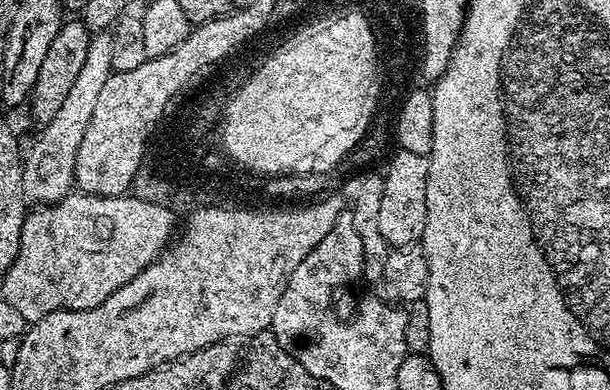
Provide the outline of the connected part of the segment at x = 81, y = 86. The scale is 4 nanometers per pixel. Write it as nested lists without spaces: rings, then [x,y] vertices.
[[[93,35],[90,42],[90,50],[86,50],[86,62],[82,65],[82,70],[78,73],[78,78],[74,81],[74,86],[70,89],[70,94],[62,102],[62,107],[58,109],[58,114],[54,114],[54,119],[39,129],[40,137],[32,144],[32,149],[27,149],[23,157],[24,169],[22,170],[22,186],[28,195],[29,201],[36,206],[47,206],[56,204],[64,196],[73,191],[76,183],[74,166],[78,158],[78,146],[82,146],[82,138],[86,134],[86,126],[90,126],[90,118],[94,115],[94,106],[98,102],[98,93],[102,91],[102,86],[106,86],[106,78],[112,76],[111,56],[114,54],[110,46],[111,35]]]

